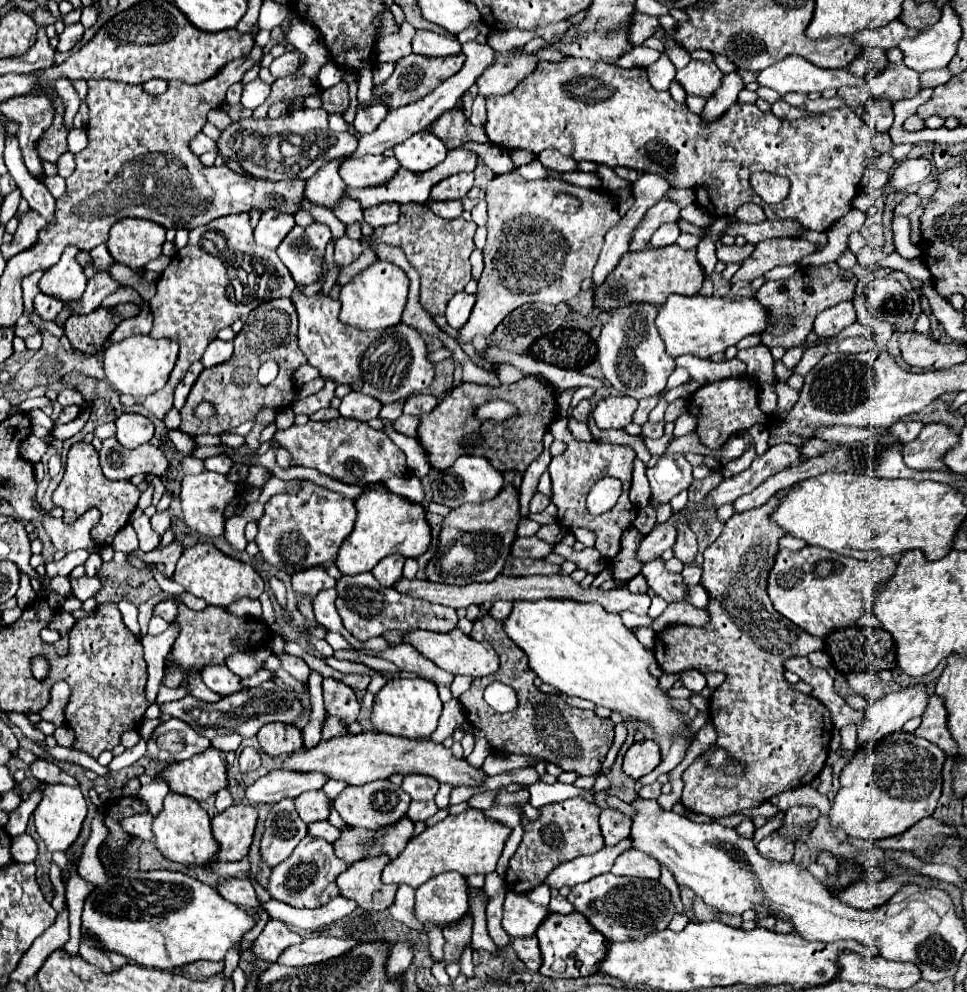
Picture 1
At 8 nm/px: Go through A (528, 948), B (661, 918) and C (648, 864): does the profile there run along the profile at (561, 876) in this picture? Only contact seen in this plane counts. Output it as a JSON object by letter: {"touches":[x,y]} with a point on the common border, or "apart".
{"A":"apart","B":{"touches":[591,878]},"C":{"touches":[618,855]}}

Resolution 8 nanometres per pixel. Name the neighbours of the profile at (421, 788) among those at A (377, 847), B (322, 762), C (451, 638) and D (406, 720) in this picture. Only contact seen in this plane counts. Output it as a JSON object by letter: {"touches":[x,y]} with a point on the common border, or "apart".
{"A":"apart","B":{"touches":[424,774]},"C":"apart","D":"apart"}

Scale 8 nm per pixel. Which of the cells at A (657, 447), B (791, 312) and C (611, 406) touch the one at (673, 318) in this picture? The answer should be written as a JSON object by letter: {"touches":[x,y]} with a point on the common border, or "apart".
{"A":"apart","B":{"touches":[766,315]},"C":"apart"}

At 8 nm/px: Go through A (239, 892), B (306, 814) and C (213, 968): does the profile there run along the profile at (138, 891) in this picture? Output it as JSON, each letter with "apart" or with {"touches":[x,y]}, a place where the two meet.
{"A":{"touches":[227,899]},"B":"apart","C":{"touches":[202,959]}}

